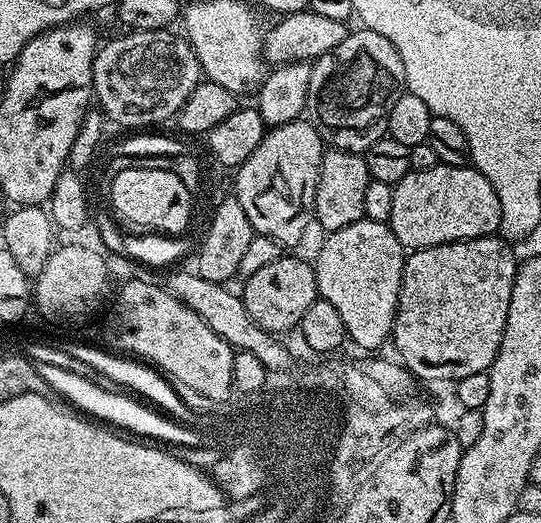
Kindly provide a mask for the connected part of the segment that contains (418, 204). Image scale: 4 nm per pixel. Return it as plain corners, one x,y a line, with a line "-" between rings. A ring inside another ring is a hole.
438,163
429,170
412,170
393,186
393,210
389,223
404,249
432,248
478,236
493,236
498,233
500,222
501,202
497,202
497,193
474,166
462,168

